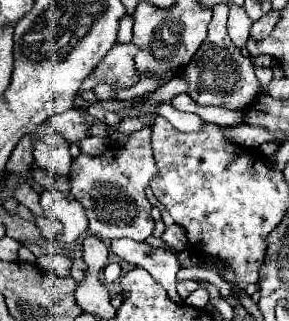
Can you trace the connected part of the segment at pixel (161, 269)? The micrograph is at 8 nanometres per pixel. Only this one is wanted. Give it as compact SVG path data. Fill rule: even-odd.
M129 238L111 240L111 250L115 252L115 256L119 260L145 268L159 284L163 284L163 288L167 290L167 294L173 302L179 302L179 304L183 302L183 298L175 290L175 276L177 276L181 264L173 252L161 250L161 248L151 248L145 242L135 242Z

